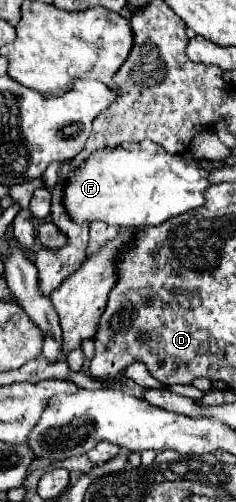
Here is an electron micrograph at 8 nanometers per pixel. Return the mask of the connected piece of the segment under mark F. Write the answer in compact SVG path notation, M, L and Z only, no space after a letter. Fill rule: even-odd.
M144 140L90 154L64 182L62 204L76 224L102 220L120 228L158 226L204 204L204 190L208 186L208 172L196 162L184 160L180 154L170 154L158 144Z

